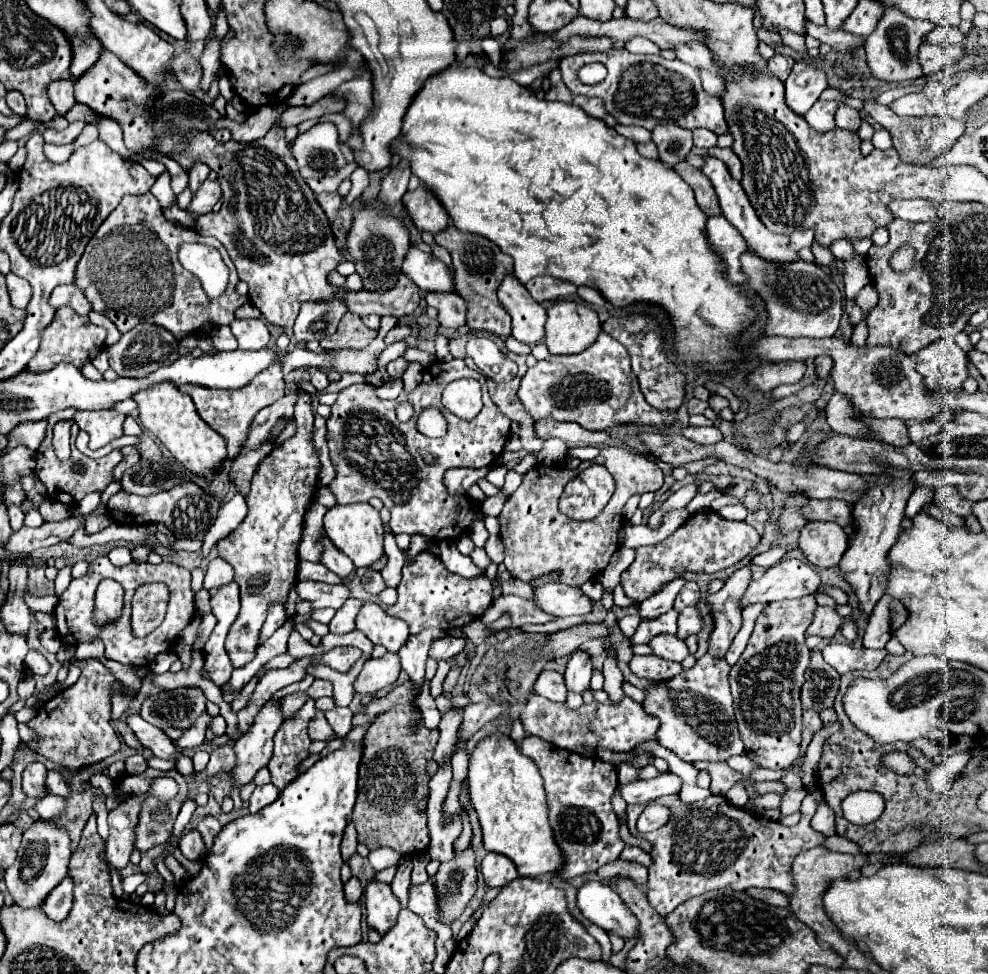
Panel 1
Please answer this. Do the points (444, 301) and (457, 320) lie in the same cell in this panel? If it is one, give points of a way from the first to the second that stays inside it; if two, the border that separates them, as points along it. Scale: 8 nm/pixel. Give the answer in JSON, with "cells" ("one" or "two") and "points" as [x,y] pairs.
{"cells":"one","points":[[447,311]]}

